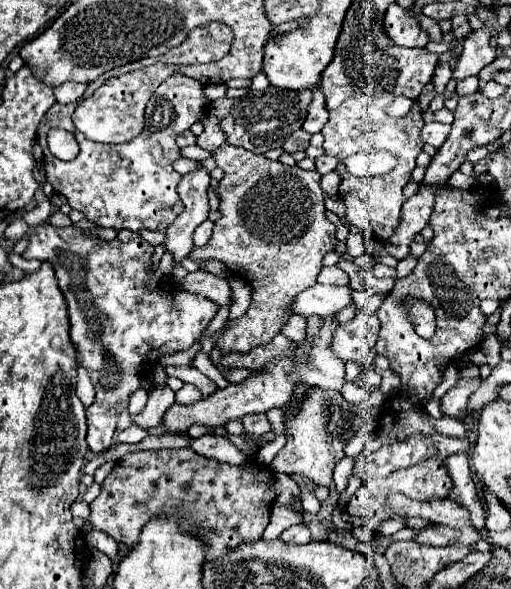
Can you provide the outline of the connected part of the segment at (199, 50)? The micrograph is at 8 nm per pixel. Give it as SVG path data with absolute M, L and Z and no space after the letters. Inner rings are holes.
M205 22L189 32L175 48L167 50L159 60L167 64L203 64L223 58L233 42L233 30L223 22Z

